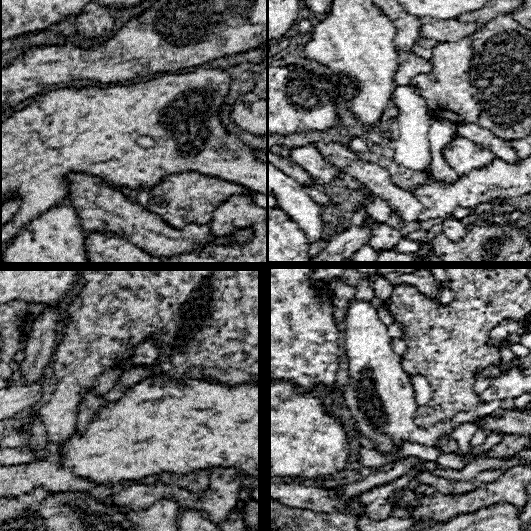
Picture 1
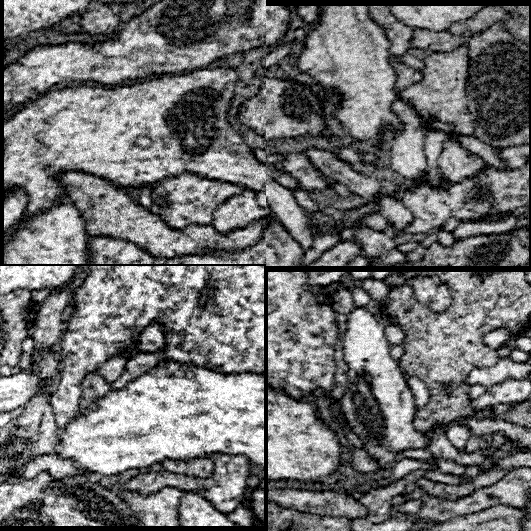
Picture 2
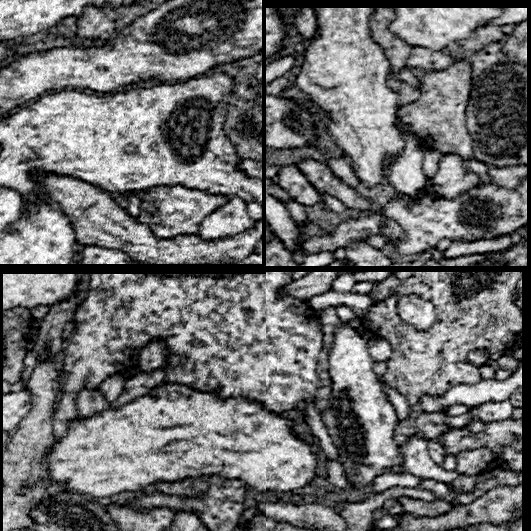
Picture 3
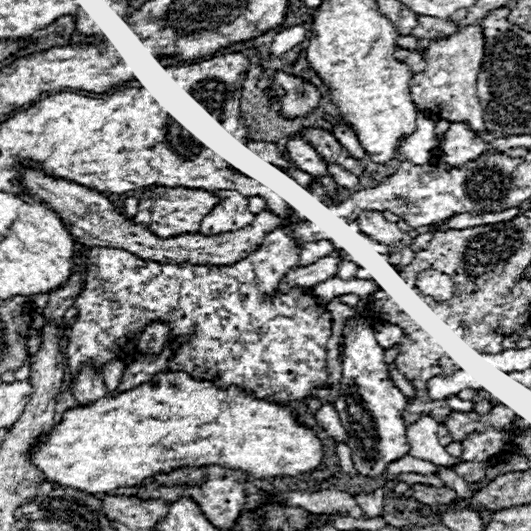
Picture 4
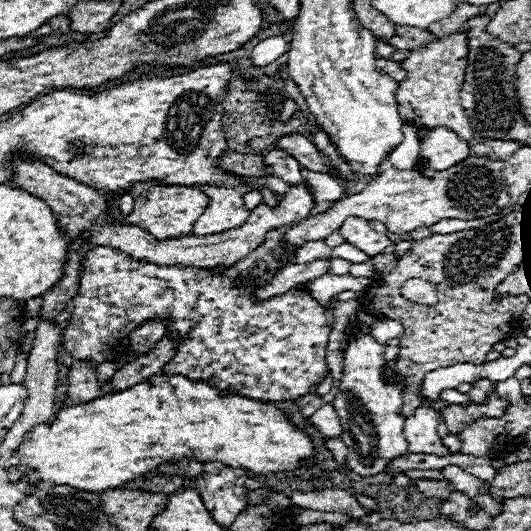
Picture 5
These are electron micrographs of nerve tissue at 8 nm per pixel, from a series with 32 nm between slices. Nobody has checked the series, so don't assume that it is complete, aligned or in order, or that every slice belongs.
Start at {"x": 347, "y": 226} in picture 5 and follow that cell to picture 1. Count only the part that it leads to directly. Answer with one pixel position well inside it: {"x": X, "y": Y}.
{"x": 385, "y": 238}

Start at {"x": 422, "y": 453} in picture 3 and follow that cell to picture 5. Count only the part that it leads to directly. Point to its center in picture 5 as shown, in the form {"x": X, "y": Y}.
{"x": 421, "y": 435}

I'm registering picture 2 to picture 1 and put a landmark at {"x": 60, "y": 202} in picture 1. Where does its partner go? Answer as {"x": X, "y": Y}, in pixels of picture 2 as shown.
{"x": 63, "y": 204}

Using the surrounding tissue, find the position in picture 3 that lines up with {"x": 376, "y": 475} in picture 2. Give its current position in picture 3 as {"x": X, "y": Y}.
{"x": 355, "y": 490}

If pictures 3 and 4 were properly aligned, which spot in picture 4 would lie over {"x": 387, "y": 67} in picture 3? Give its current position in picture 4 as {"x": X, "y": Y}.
{"x": 395, "y": 37}

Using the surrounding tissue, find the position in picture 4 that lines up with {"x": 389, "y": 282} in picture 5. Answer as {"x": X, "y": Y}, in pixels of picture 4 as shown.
{"x": 404, "y": 272}

